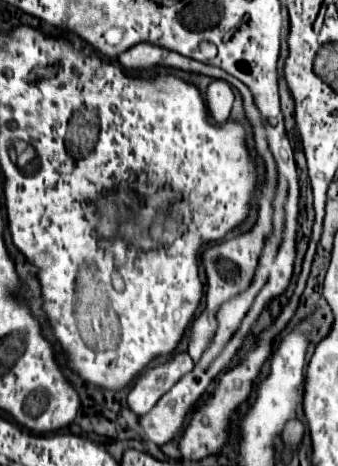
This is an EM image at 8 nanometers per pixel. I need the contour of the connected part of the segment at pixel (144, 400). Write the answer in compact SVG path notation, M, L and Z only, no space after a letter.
M179 353L173 355L165 365L157 365L155 369L147 369L137 383L133 385L127 403L129 409L133 413L137 413L139 417L145 415L147 411L151 411L151 407L155 407L157 399L163 397L187 371L191 371L193 361L189 357L189 353Z

